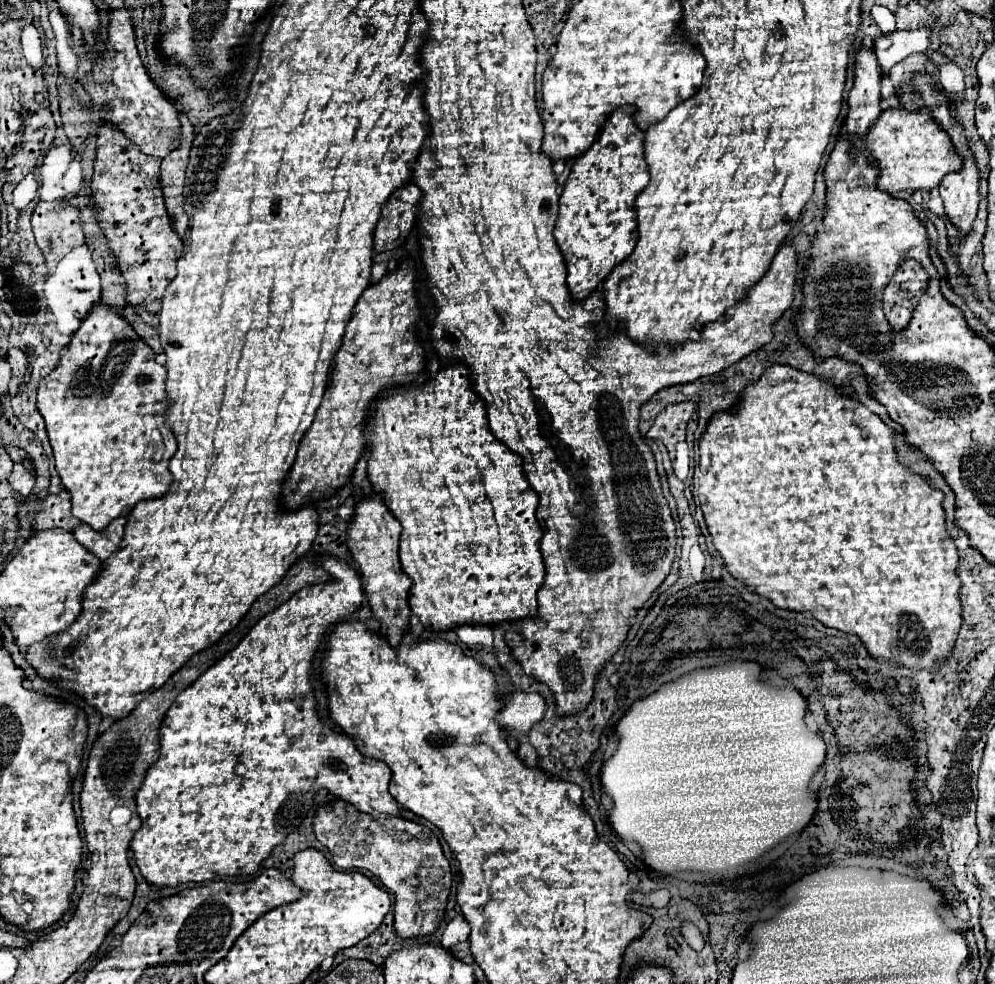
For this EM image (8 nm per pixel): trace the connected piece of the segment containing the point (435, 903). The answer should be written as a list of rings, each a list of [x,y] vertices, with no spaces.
[[[332,800],[318,806],[314,834],[328,848],[338,868],[366,868],[392,890],[396,896],[394,926],[400,938],[426,936],[438,928],[446,910],[452,874],[440,840],[428,826],[392,814],[372,816],[358,812],[344,800]]]

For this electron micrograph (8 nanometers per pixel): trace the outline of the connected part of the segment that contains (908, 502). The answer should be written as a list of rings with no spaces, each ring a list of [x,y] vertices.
[[[772,364],[764,370],[764,374],[756,382],[744,388],[736,404],[736,412],[724,410],[724,412],[716,412],[710,418],[700,438],[696,496],[704,512],[714,548],[724,558],[724,564],[732,576],[746,582],[756,594],[772,600],[774,606],[778,608],[798,610],[798,612],[808,610],[824,626],[838,628],[842,632],[856,632],[862,638],[864,646],[868,648],[870,656],[886,658],[890,662],[898,662],[912,670],[920,670],[920,668],[934,668],[940,660],[944,660],[958,638],[958,630],[962,624],[960,600],[958,600],[960,580],[956,576],[958,550],[954,538],[950,538],[946,530],[946,512],[942,506],[944,492],[930,486],[930,480],[926,476],[914,474],[898,462],[894,438],[896,432],[890,426],[886,426],[880,420],[880,416],[870,412],[854,396],[842,396],[834,384],[824,382],[814,374],[784,364]]]

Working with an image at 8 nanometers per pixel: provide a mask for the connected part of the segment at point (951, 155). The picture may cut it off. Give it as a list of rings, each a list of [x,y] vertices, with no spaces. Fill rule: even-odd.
[[[906,108],[884,110],[864,136],[864,148],[880,170],[878,188],[894,194],[900,190],[932,190],[938,186],[948,172],[962,168],[962,158],[948,138],[926,112],[910,112]]]

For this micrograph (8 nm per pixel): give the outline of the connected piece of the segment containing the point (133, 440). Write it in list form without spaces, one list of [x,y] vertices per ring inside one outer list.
[[[98,302],[72,334],[58,366],[40,380],[36,406],[46,420],[56,470],[70,492],[72,514],[94,530],[102,530],[114,518],[128,514],[134,504],[144,498],[162,496],[170,484],[168,460],[176,452],[176,440],[164,426],[164,412],[168,406],[164,390],[166,368],[156,364],[154,358],[154,350],[136,334],[128,320],[114,306]]]

